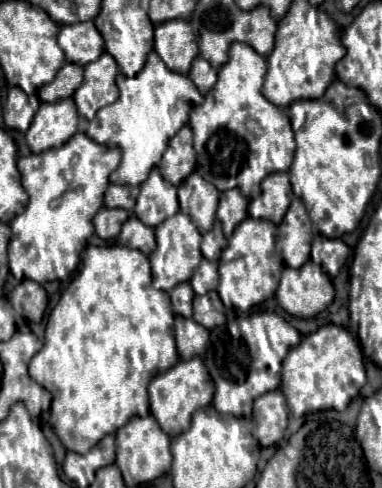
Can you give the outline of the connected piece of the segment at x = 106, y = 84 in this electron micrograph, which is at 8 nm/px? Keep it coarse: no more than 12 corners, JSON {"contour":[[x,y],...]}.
{"contour":[[109,53],[85,65],[73,95],[79,117],[91,121],[117,99],[117,63]]}

